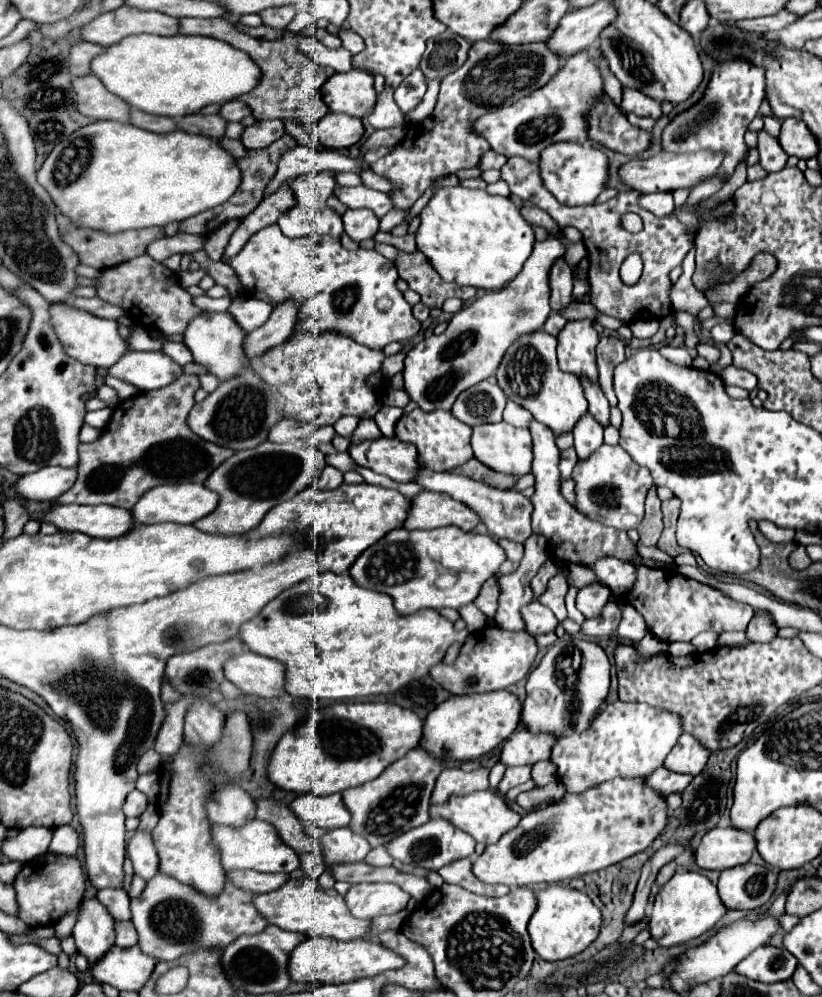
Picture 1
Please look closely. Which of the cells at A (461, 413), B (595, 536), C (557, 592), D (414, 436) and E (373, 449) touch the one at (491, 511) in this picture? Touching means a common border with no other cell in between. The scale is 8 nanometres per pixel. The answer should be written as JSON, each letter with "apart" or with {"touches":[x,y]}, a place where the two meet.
{"A":"apart","B":{"touches":[530,515]},"C":"apart","D":{"touches":[434,469]},"E":{"touches":[413,473]}}

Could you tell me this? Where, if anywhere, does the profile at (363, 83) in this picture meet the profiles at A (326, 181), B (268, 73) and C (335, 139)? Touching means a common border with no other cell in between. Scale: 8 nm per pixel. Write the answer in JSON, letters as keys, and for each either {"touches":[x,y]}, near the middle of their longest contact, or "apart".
{"A":"apart","B":{"touches":[321,92]},"C":{"touches":[345,114]}}

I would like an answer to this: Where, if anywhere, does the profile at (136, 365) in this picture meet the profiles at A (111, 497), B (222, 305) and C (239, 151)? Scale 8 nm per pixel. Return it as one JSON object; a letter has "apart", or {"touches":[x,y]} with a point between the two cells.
{"A":{"touches":[161,387]},"B":"apart","C":"apart"}

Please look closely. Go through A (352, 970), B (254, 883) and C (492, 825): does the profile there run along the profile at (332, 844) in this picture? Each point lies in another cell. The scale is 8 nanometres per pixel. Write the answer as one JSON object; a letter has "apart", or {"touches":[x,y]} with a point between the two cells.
{"A":"apart","B":"apart","C":"apart"}

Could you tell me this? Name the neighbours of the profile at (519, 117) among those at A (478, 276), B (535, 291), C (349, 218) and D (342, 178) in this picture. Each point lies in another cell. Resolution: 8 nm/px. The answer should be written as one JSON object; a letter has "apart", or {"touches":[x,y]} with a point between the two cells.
{"A":"apart","B":"apart","C":"apart","D":"apart"}

